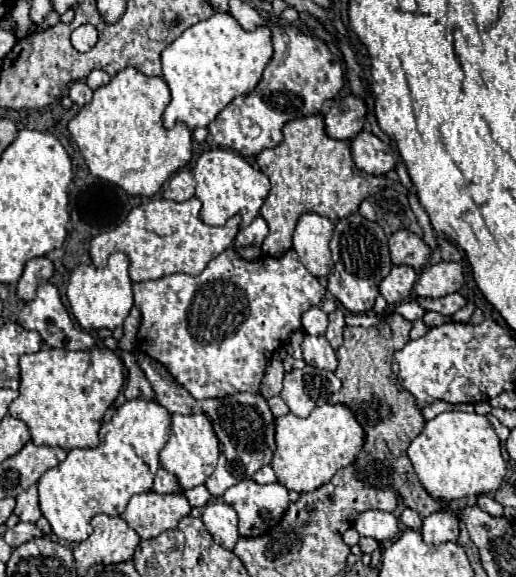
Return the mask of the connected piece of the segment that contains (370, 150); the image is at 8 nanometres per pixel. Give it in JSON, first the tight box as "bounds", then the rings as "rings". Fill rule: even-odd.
{"bounds":[352,130,400,176],"rings":[[[362,130],[352,140],[352,158],[360,170],[376,176],[394,170],[400,162],[398,152],[370,130]]]}

